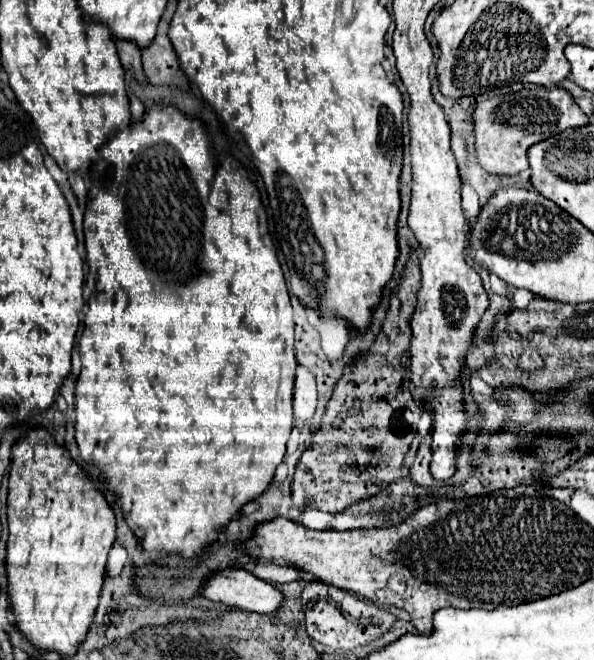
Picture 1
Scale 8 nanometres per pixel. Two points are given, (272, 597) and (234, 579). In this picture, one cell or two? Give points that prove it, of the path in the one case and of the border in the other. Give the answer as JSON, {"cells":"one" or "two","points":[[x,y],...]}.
{"cells":"one","points":[[250,594]]}

